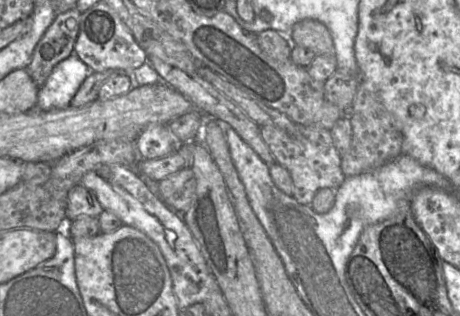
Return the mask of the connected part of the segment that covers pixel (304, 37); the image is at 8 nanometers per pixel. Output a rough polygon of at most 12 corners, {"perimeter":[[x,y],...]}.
{"perimeter":[[305,19],[290,35],[296,45],[317,56],[333,55],[326,25]]}

